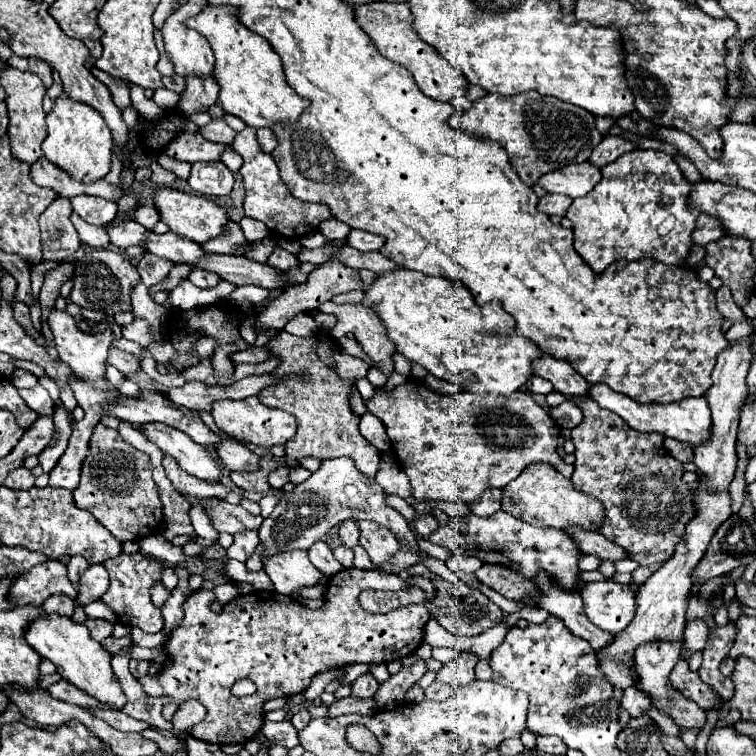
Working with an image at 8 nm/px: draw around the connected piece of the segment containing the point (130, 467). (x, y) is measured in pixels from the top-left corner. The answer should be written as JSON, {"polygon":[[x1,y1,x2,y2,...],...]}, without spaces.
{"polygon":[[98,424,92,434,90,454,82,466,80,486,74,490,74,500,80,510,90,512,116,540,138,540,156,532,162,524,162,502,158,498,158,486,152,480,150,458,132,448,122,436]]}

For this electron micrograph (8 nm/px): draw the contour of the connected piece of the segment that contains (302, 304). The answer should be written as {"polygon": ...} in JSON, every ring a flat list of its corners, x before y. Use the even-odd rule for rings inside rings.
{"polygon":[[330,260,330,262,324,262,320,264,316,270,312,270,308,274,308,280,304,284,298,284,298,286,292,286,288,290,282,292,282,296,278,296,276,300,268,302,268,306,264,306,258,314,258,332,260,330,266,330,266,328,276,328,276,330,282,330,286,326,286,322,290,318,294,318,296,314,302,314,302,312,312,312,312,310,318,310,318,306,326,300,330,300,332,296,336,294,342,294,342,292,350,292,350,290,364,290,364,282,360,280,360,274,358,270,338,262,338,260]]}

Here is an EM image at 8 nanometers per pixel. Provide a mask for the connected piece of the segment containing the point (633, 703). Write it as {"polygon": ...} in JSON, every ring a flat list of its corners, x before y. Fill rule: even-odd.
{"polygon":[[630,686,630,688,624,690,620,702,622,702,622,708,624,708,630,716,642,716,642,714,646,714,646,710,648,710,648,706,650,706,650,698,644,696,644,692,636,690,634,686]]}

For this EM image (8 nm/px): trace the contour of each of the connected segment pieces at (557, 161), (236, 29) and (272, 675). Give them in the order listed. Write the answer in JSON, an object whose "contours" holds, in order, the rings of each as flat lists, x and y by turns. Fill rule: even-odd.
{"contours":[[[538,92,516,96,488,94,474,102,474,108,468,112,462,112,460,116,454,114,450,124,454,128,466,126,468,134,478,134,482,140,498,142,508,152,520,180,528,186,534,186,542,174,548,174,556,168,586,162,594,146,602,140,590,112,552,96,538,96]],[[210,4,202,14,186,20,186,26,200,32,214,50,214,78,220,86,218,104,224,108,224,112,238,116,248,126,272,128,280,122,294,124,298,116,310,106,306,98,300,98,286,84,280,56,264,38,250,32,242,22,238,22,232,8]],[[346,568,338,574,334,574,328,582,328,600,322,608,310,610,304,604,296,602,290,596,282,596,278,592,250,592,240,594,232,602,224,604,224,608,216,614,212,612,210,604,214,602,214,594,211,590,194,590,182,604,184,618,182,622,172,630,170,638,166,640,164,648,170,656,168,664,160,670,160,674,154,676,142,676,138,682,142,684,144,692,148,696,168,696,172,698,170,704,162,708,162,716,172,722,174,712,178,706,186,700,198,700,206,708,206,718,192,726,188,732,190,736,212,742,212,744,244,744,254,738,254,734,264,724,264,702,272,698,284,698,304,692,310,686,310,680,324,670,330,668,342,668,348,664,364,662,364,664,386,664,392,660,406,658,416,652,424,638,424,624,428,622,430,614,422,604,410,604,402,606,398,610,390,610,388,614,368,614,358,604,358,594,366,588,371,590,398,591,410,588,406,580,400,580,396,574,386,574,384,570,358,570,358,568],[248,678,252,680,258,690,252,696,238,698,232,694,232,686,236,680]]]}

